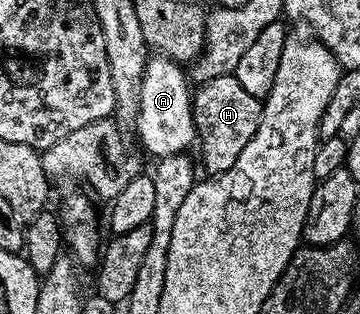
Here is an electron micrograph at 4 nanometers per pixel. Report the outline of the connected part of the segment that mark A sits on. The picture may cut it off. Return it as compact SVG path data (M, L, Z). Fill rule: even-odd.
M153 56L146 62L145 71L141 77L135 111L137 134L141 137L140 145L144 153L154 154L154 159L157 160L172 154L186 153L190 149L188 146L198 141L197 129L193 123L191 82L186 71L184 74L181 70L184 70L182 63L173 62L169 58Z

